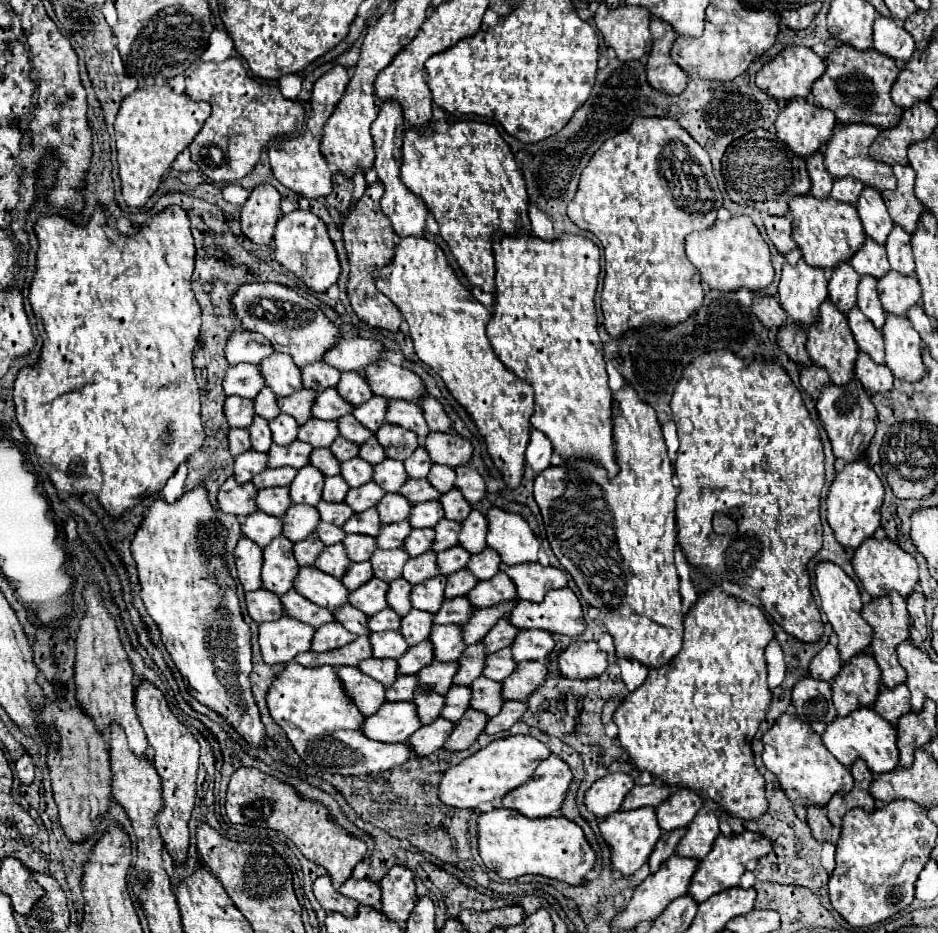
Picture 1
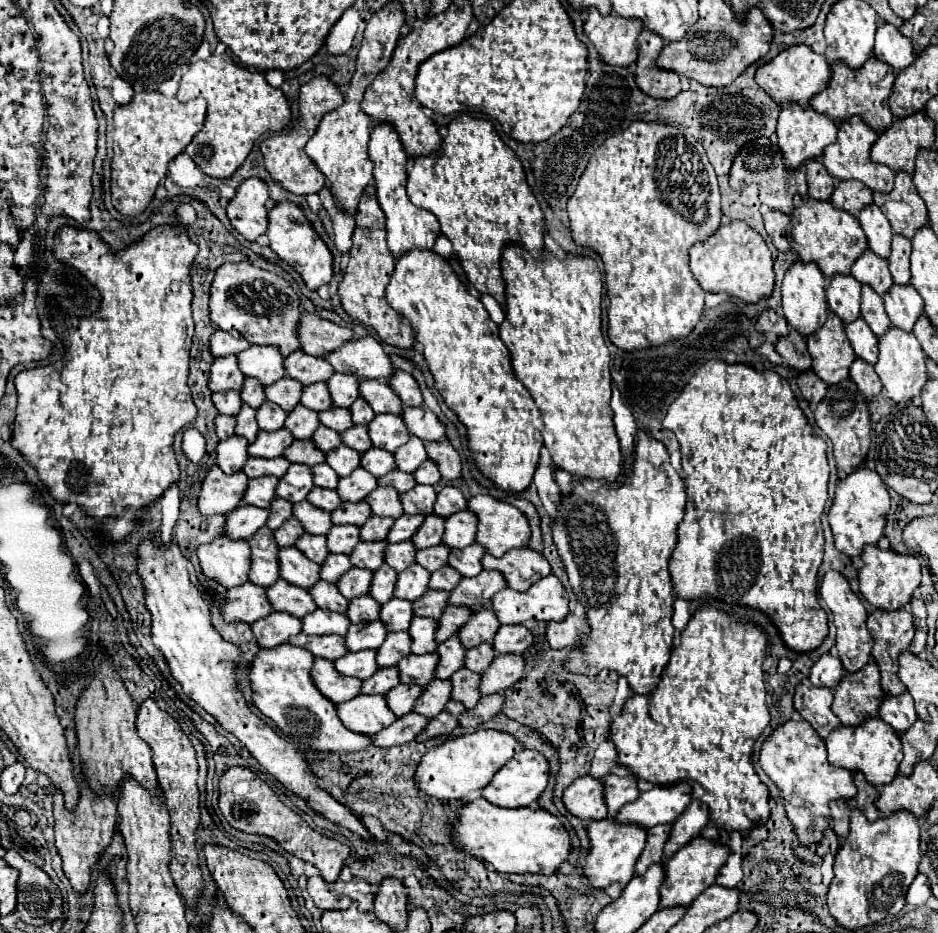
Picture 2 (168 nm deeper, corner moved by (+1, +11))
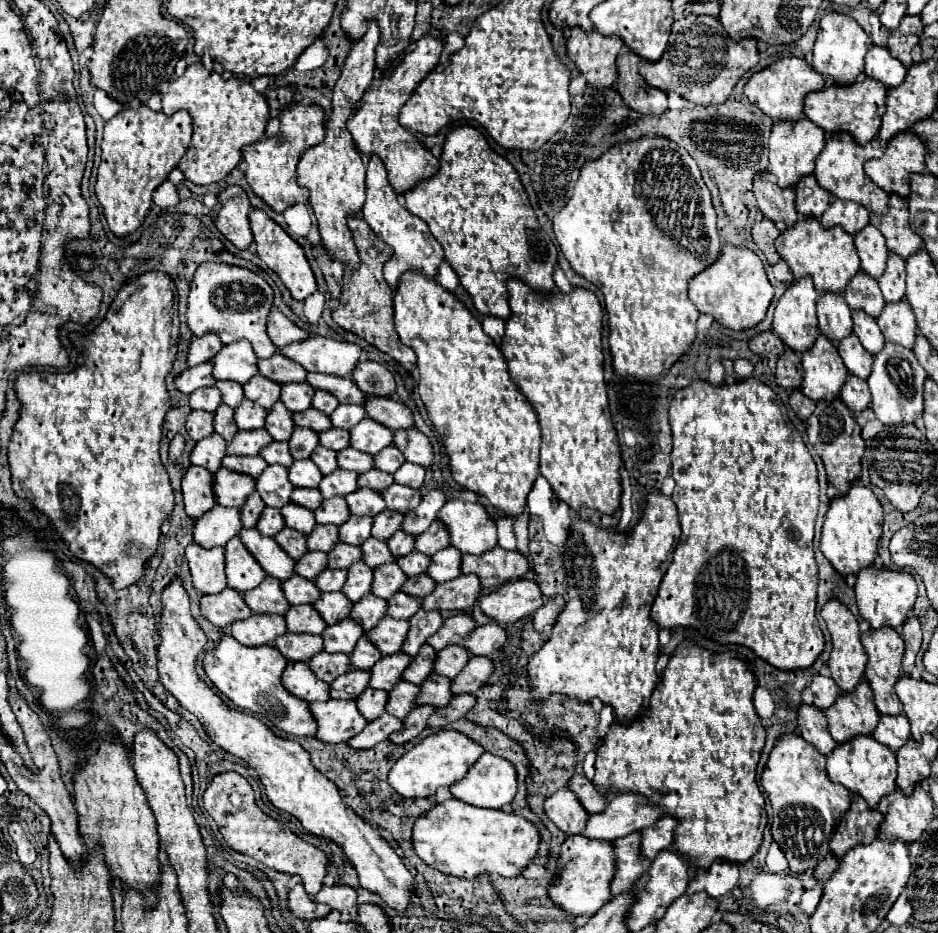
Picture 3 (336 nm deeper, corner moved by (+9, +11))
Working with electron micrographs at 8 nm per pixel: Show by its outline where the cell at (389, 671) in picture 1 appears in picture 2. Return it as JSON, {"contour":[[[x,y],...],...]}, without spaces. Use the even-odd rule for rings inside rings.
{"contour":[[[376,650],[350,652],[344,658],[336,658],[334,668],[344,676],[366,680],[378,670],[378,666],[376,666]]]}

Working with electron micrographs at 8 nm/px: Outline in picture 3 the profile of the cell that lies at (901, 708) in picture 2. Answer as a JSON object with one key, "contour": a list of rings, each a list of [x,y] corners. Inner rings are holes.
{"contour":[[[898,714],[898,716],[880,716],[880,722],[876,726],[876,730],[872,732],[872,736],[890,746],[892,752],[896,752],[900,746],[904,746],[910,738],[910,722],[904,714]]]}

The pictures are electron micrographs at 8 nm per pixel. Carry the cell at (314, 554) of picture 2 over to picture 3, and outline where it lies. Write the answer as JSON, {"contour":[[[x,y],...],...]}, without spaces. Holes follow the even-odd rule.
{"contour":[[[284,528],[282,534],[278,534],[278,538],[274,538],[282,550],[286,550],[294,560],[300,560],[308,548],[306,548],[306,534],[298,532],[298,530],[290,530]]]}

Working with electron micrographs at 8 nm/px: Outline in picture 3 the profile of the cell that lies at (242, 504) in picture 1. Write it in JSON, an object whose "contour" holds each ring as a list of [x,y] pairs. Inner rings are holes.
{"contour":[[[190,466],[182,478],[182,494],[186,514],[192,518],[200,518],[216,506],[214,474],[210,474],[210,470],[202,466]]]}

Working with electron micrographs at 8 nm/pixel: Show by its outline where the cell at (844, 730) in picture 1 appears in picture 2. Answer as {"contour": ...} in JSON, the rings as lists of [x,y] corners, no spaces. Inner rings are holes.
{"contour":[[[870,718],[858,728],[848,728],[848,726],[836,728],[828,736],[826,748],[828,748],[828,762],[830,764],[834,764],[838,768],[852,770],[852,772],[862,772],[864,778],[868,780],[868,784],[872,784],[872,786],[890,784],[892,778],[898,774],[898,766],[902,762],[900,738],[880,718]]]}

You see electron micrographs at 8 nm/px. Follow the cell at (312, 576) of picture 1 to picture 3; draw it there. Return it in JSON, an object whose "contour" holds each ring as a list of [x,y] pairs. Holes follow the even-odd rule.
{"contour":[[[242,530],[240,534],[242,542],[246,544],[246,548],[250,550],[250,554],[258,560],[258,564],[266,570],[268,576],[278,578],[278,580],[286,580],[290,576],[294,576],[294,558],[290,558],[276,542],[274,538],[262,538],[262,534],[258,534],[258,530]]]}

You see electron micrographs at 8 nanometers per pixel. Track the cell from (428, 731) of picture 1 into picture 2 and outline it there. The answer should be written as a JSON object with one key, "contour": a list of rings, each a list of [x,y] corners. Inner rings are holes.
{"contour":[[[412,712],[412,714],[404,714],[402,718],[398,718],[398,722],[392,722],[390,726],[386,726],[386,730],[380,730],[378,734],[372,736],[374,746],[378,748],[386,748],[386,746],[400,746],[406,742],[412,742],[426,726],[426,718]]]}

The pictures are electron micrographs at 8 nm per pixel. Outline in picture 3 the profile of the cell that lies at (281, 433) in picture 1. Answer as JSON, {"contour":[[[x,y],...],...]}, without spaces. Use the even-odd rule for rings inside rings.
{"contour":[[[242,400],[238,408],[234,408],[234,418],[240,430],[256,430],[266,424],[266,410],[250,400]]]}

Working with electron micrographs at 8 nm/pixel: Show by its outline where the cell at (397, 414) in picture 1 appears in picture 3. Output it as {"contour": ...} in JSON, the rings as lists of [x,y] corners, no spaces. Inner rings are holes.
{"contour":[[[308,374],[306,382],[314,386],[316,390],[330,390],[340,404],[366,404],[366,394],[354,384],[352,378],[340,378],[340,376],[328,376],[328,374]]]}

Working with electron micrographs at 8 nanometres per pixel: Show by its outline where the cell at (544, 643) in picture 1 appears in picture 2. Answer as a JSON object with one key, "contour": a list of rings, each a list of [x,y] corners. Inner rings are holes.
{"contour":[[[500,626],[494,640],[492,648],[498,654],[520,654],[532,646],[532,632],[524,626]]]}

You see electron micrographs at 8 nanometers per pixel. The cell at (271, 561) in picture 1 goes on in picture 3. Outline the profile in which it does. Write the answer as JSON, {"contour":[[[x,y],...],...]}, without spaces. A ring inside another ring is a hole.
{"contour":[[[232,538],[226,546],[226,576],[228,576],[228,586],[246,592],[256,588],[264,578],[266,572],[262,566],[258,566],[256,558],[248,552],[248,548],[242,544],[240,538]]]}

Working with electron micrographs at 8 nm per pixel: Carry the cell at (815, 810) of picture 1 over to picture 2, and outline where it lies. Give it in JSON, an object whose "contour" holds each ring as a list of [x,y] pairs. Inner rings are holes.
{"contour":[[[828,828],[826,830],[826,834],[824,834],[824,838],[822,838],[822,842],[818,844],[818,848],[816,848],[816,854],[822,858],[822,856],[826,856],[828,852],[832,852],[832,854],[836,854],[836,850],[840,848],[840,844],[838,844],[838,838],[836,838],[836,834]]]}

